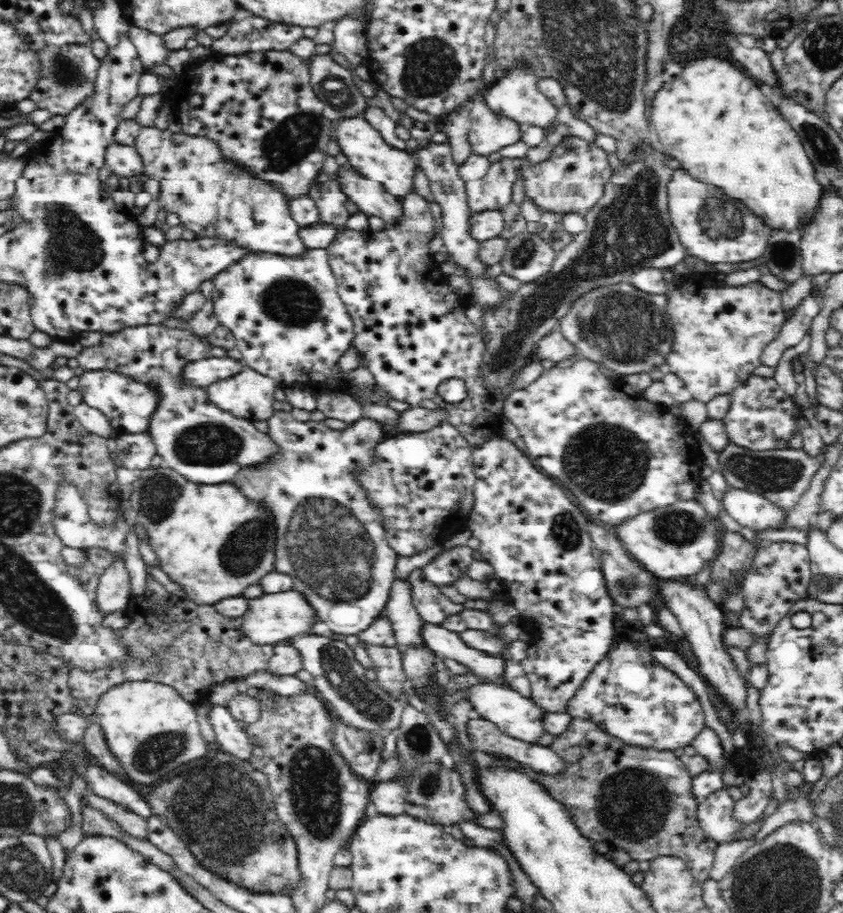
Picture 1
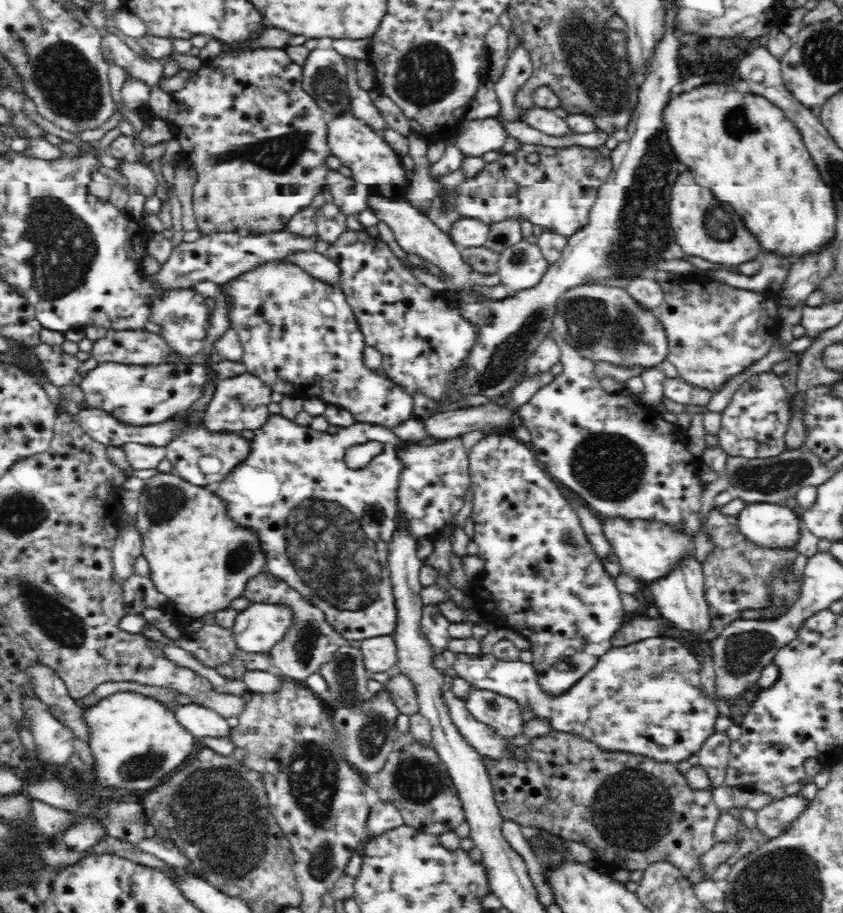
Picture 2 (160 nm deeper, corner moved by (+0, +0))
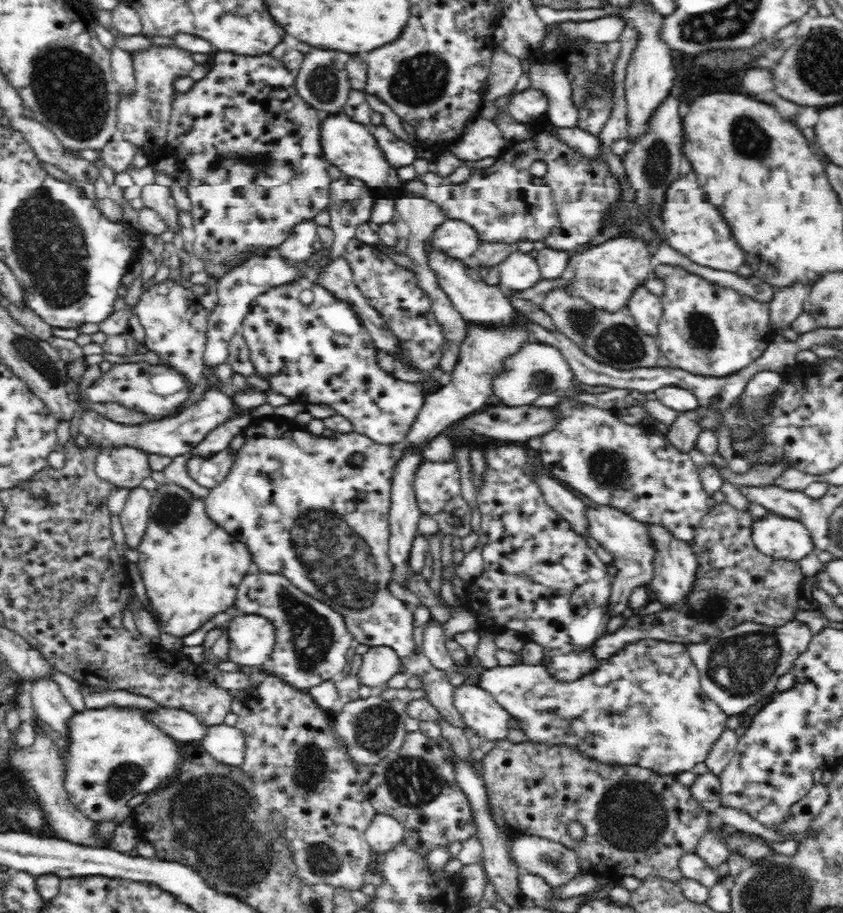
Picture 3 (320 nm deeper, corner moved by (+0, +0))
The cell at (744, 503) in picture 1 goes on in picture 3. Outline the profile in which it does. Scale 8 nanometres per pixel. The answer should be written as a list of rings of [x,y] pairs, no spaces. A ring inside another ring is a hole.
[[[768,512],[752,521],[752,541],[758,551],[779,560],[800,560],[814,550],[804,525],[790,517]]]

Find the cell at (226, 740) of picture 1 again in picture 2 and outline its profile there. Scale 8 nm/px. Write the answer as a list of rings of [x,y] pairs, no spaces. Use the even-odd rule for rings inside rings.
[[[191,702],[176,708],[178,720],[200,740],[202,737],[229,738],[231,728],[226,717],[206,705]]]

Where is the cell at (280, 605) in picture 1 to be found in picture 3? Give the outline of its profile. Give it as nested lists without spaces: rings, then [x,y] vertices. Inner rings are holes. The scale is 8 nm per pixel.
[[[257,613],[236,616],[228,622],[229,660],[240,666],[262,666],[276,647],[274,621]]]

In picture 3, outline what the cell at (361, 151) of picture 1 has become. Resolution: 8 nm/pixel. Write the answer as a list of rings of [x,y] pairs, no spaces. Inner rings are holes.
[[[340,114],[326,115],[321,125],[322,150],[330,165],[337,166],[348,177],[362,180],[374,197],[381,196],[394,200],[406,194],[403,189],[404,182],[400,180],[397,168],[392,167],[384,157],[384,151],[379,148],[377,140],[368,131],[368,126],[362,126],[360,122],[354,122],[348,116]]]

